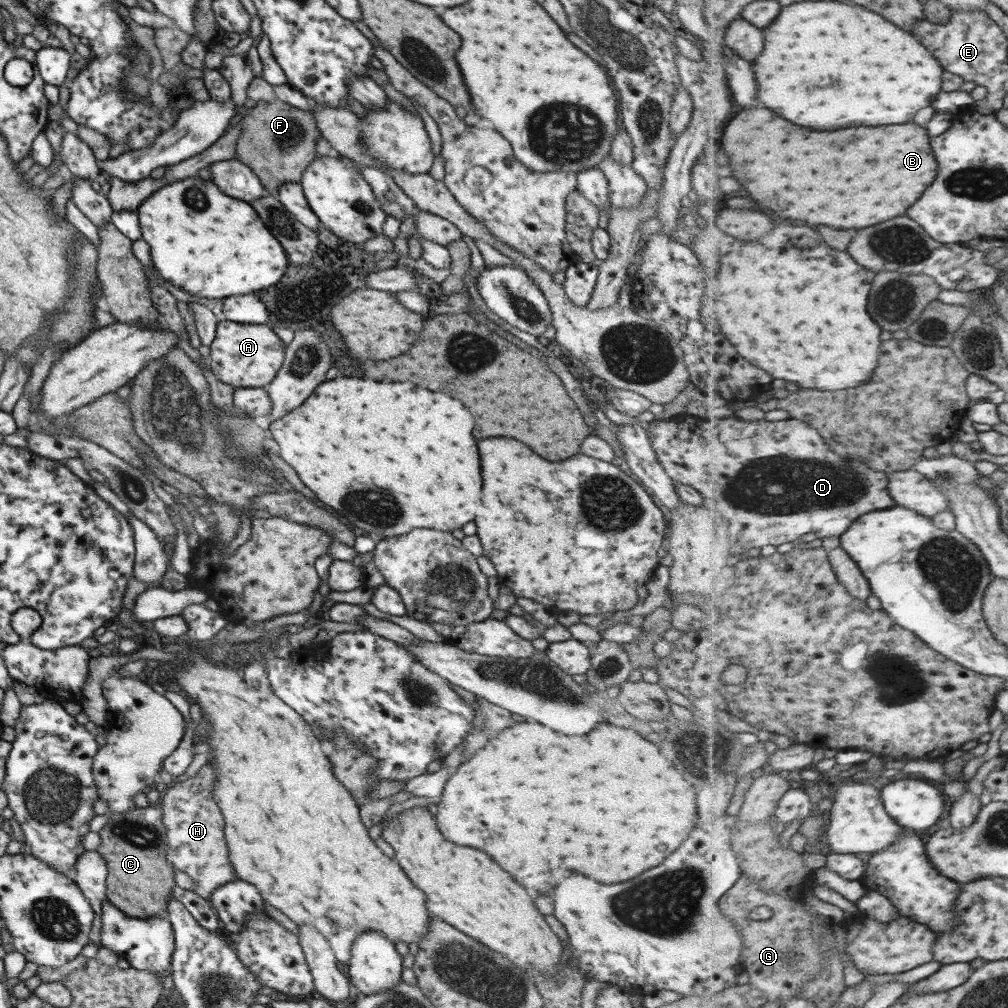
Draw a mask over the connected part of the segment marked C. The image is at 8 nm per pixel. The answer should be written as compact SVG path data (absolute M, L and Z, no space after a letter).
M137 807L134 810L124 812L124 814L112 814L106 820L104 828L98 832L102 842L100 842L100 846L96 851L106 859L106 866L108 867L108 876L106 878L107 899L122 912L134 918L166 916L168 900L173 896L172 887L176 885L176 881L174 881L175 868L166 858L168 841L165 837L162 816L162 812L156 810L156 808Z

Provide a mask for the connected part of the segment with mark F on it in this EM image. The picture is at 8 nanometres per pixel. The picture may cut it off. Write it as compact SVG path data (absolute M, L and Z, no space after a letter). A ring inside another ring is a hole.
M278 99L271 102L260 101L241 119L240 127L242 131L237 138L235 156L259 176L266 192L275 197L280 184L299 182L310 161L317 157L316 141L320 132L311 111L294 108ZM246 154L250 154L250 158L254 160L246 160ZM270 170L282 170L284 176L262 176Z

